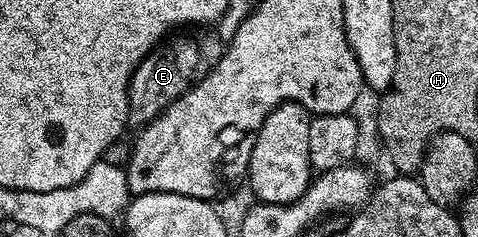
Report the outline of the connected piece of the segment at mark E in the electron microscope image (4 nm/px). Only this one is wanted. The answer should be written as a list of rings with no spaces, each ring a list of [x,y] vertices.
[[[214,30],[195,32],[198,32],[195,36],[175,35],[170,38],[175,40],[167,39],[148,53],[140,66],[136,66],[128,90],[128,124],[131,129],[141,130],[152,123],[165,108],[176,102],[176,98],[183,96],[193,84],[200,83],[214,69],[216,62],[220,62],[224,51],[223,37]]]

